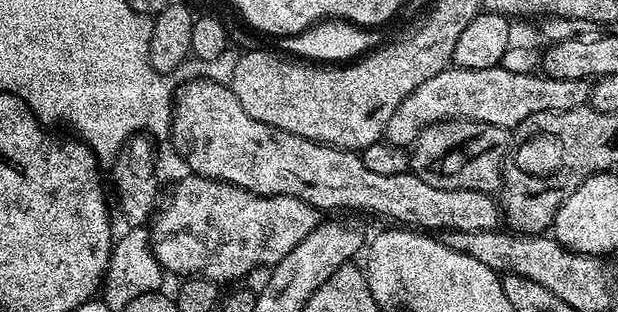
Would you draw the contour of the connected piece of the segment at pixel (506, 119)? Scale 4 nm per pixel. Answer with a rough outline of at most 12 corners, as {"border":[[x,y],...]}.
{"border":[[449,65],[394,109],[383,138],[469,119],[511,129],[585,106],[587,79]]}

